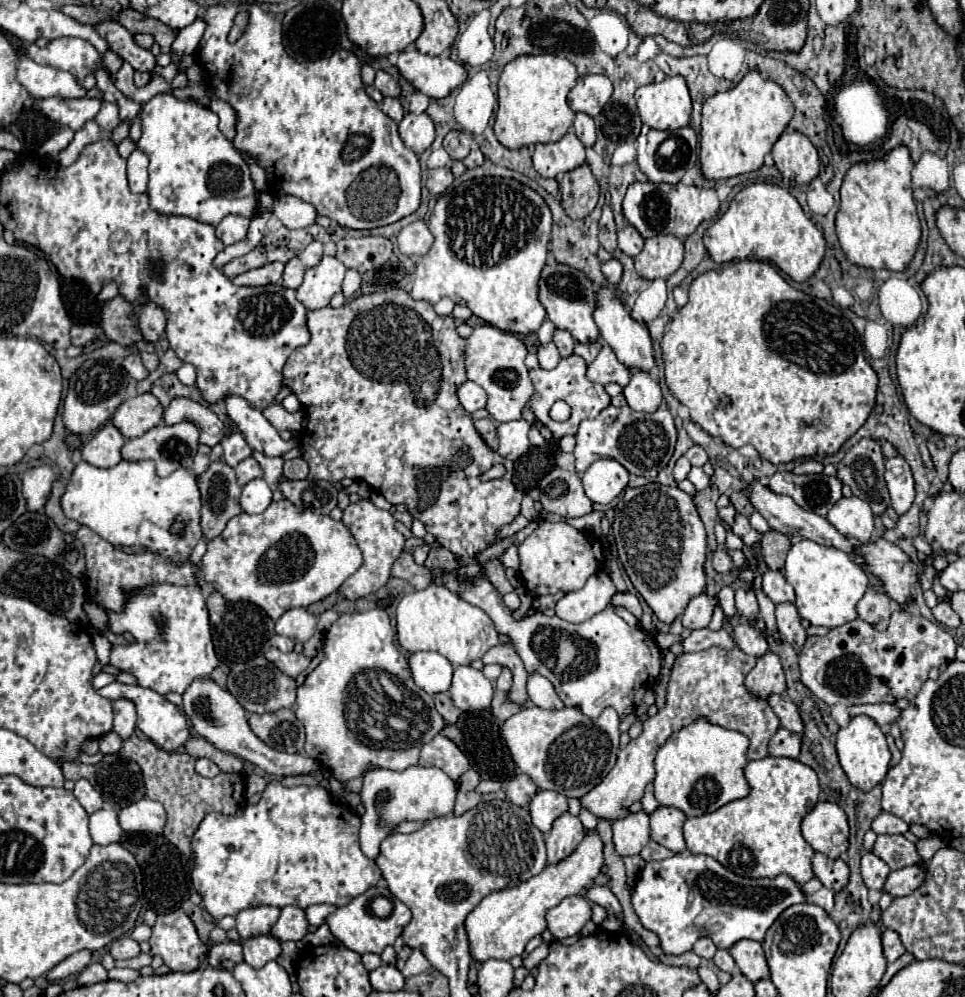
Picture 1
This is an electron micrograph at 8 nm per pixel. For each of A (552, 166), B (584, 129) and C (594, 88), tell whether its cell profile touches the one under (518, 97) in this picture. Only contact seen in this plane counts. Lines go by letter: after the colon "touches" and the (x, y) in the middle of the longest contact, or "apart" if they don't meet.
A: touches (553, 141)
B: touches (573, 121)
C: touches (568, 94)

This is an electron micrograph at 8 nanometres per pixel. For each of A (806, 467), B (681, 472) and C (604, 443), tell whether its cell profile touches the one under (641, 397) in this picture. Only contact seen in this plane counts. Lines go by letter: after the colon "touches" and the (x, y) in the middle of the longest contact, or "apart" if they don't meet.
A: apart
B: apart
C: touches (643, 411)

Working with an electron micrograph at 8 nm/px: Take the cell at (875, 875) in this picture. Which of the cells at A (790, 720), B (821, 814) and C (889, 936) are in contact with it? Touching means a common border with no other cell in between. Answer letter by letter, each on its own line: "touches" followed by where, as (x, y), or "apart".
A: apart
B: apart
C: apart

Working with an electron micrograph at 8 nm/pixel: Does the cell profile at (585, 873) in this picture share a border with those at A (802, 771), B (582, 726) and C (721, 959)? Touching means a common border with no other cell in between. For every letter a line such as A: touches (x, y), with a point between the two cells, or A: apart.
A: apart
B: apart
C: apart

